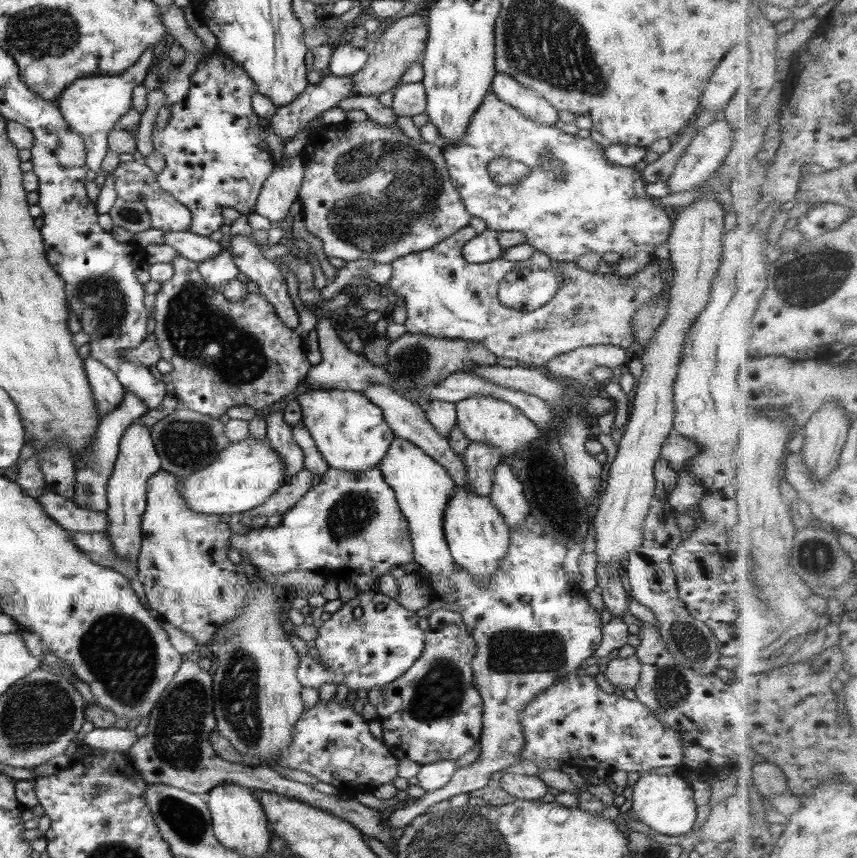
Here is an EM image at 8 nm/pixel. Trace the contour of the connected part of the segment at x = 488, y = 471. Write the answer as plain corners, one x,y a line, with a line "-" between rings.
471,442
460,455
467,470
467,483
462,487
489,496
495,466
504,460
501,450
490,443

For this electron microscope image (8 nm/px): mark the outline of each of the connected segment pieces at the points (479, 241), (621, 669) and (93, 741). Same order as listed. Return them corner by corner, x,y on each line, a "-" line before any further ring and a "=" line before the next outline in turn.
488,228
478,233
463,246
464,258
472,264
482,264
500,258
503,249
499,245
498,233
499,231
=
636,655
627,658
611,657
605,661
608,667
603,673
611,687
618,687
623,692
636,688
641,673
641,662
=
120,727
96,728
86,734
83,739
83,746
94,747
95,749
113,750
126,752
138,740
136,732

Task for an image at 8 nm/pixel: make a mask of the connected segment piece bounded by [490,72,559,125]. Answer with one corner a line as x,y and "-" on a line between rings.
497,72
490,90
500,101
512,106
528,119
543,125
559,124
559,112
554,106
550,106
542,96
525,88
504,72

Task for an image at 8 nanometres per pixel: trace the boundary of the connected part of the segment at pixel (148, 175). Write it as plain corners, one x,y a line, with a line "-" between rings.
135,160
120,161
112,175
114,175
115,189
119,198
136,205
140,204
145,210
148,210
146,215
148,216
149,223
151,223
151,228
163,230
165,233
188,231
192,220
192,213
159,185
157,173
144,162

